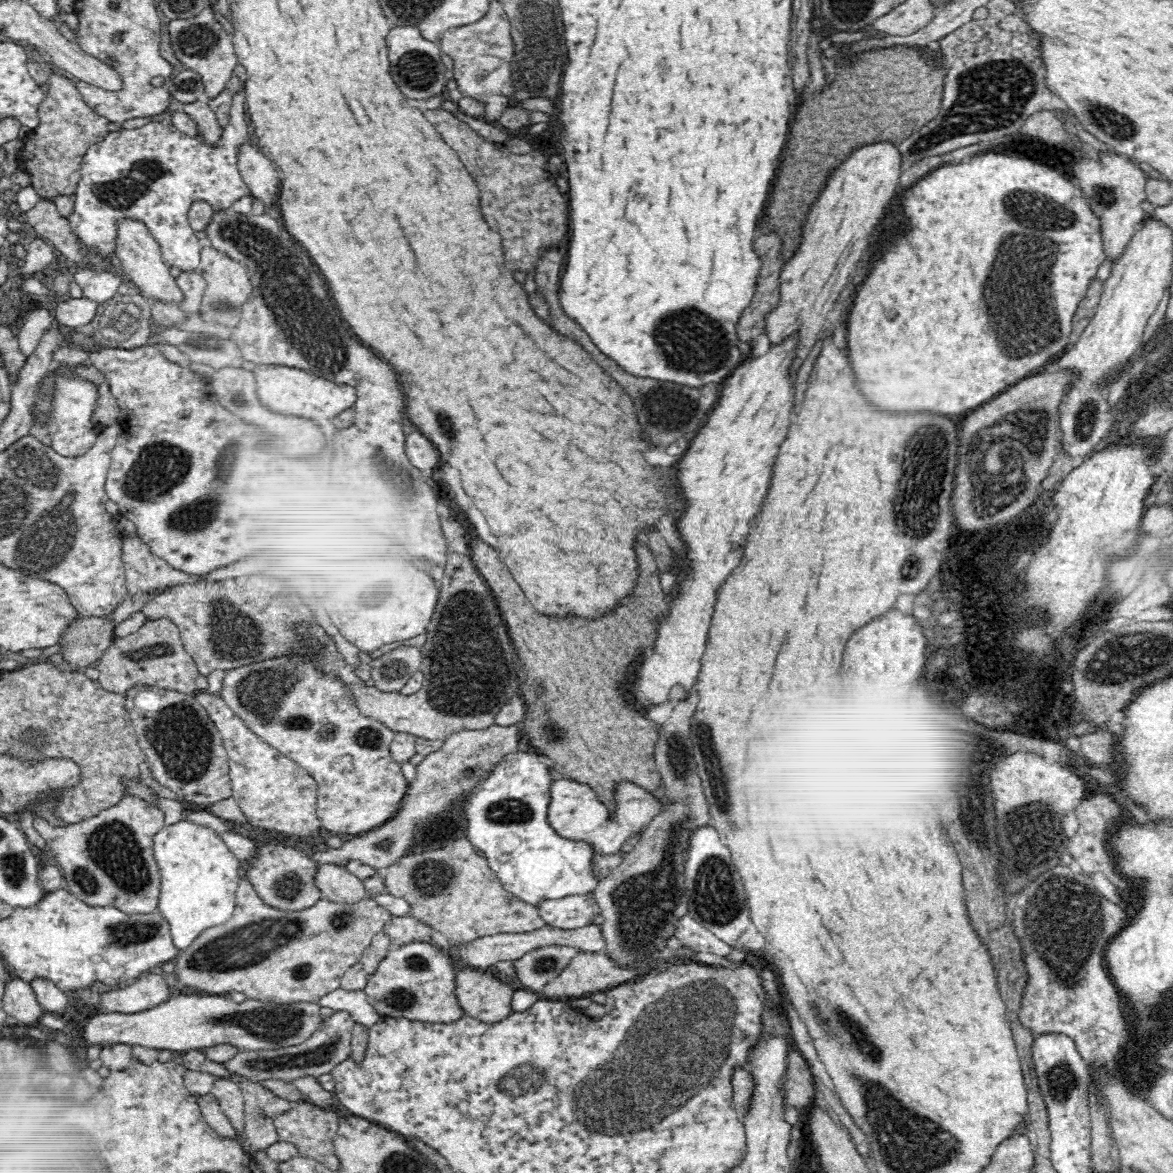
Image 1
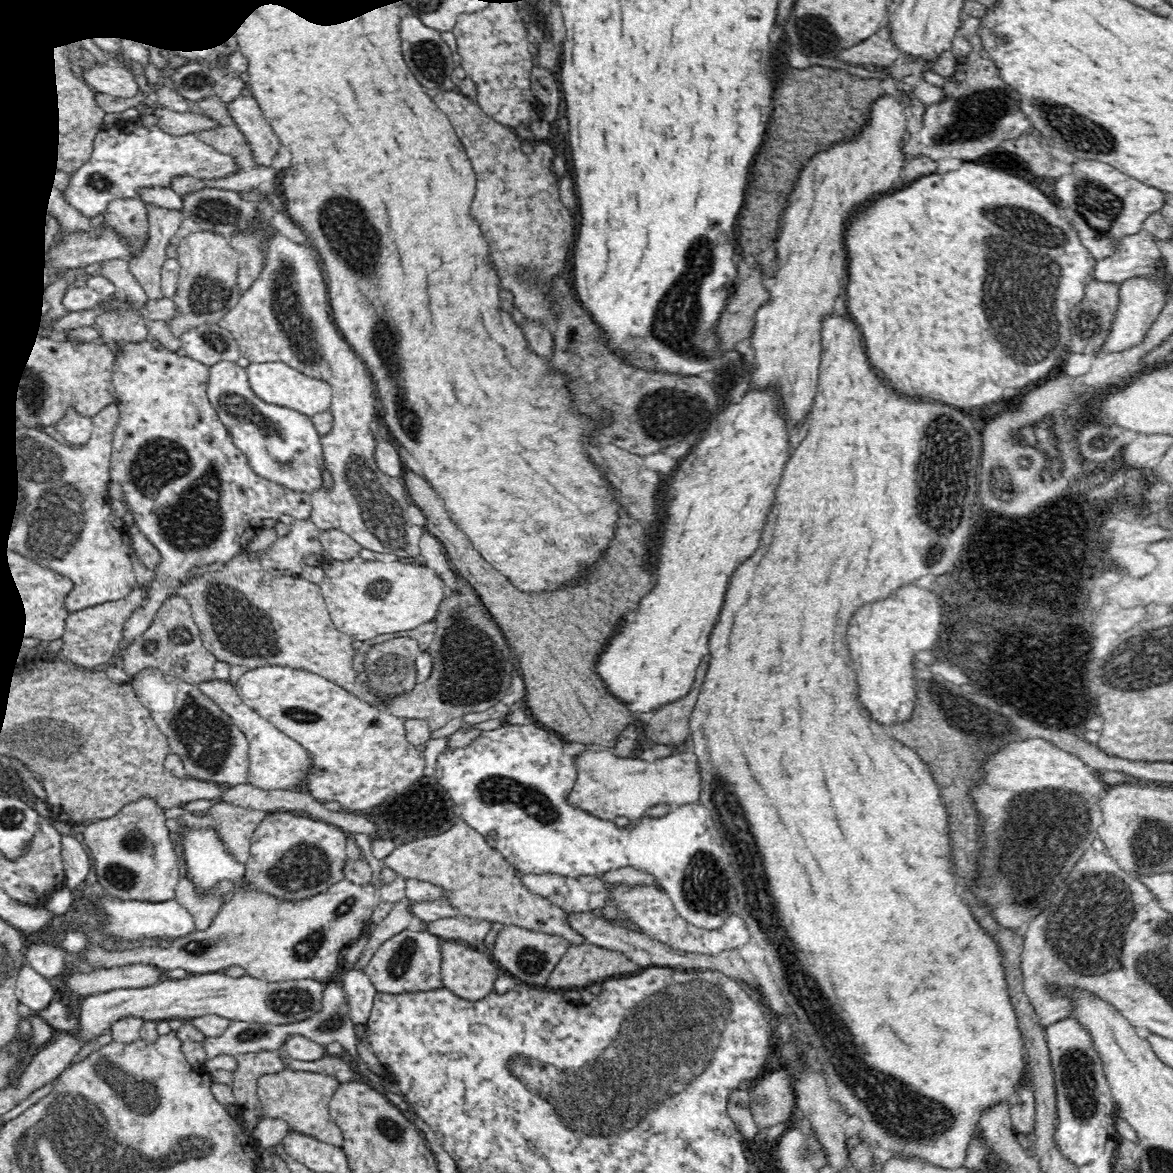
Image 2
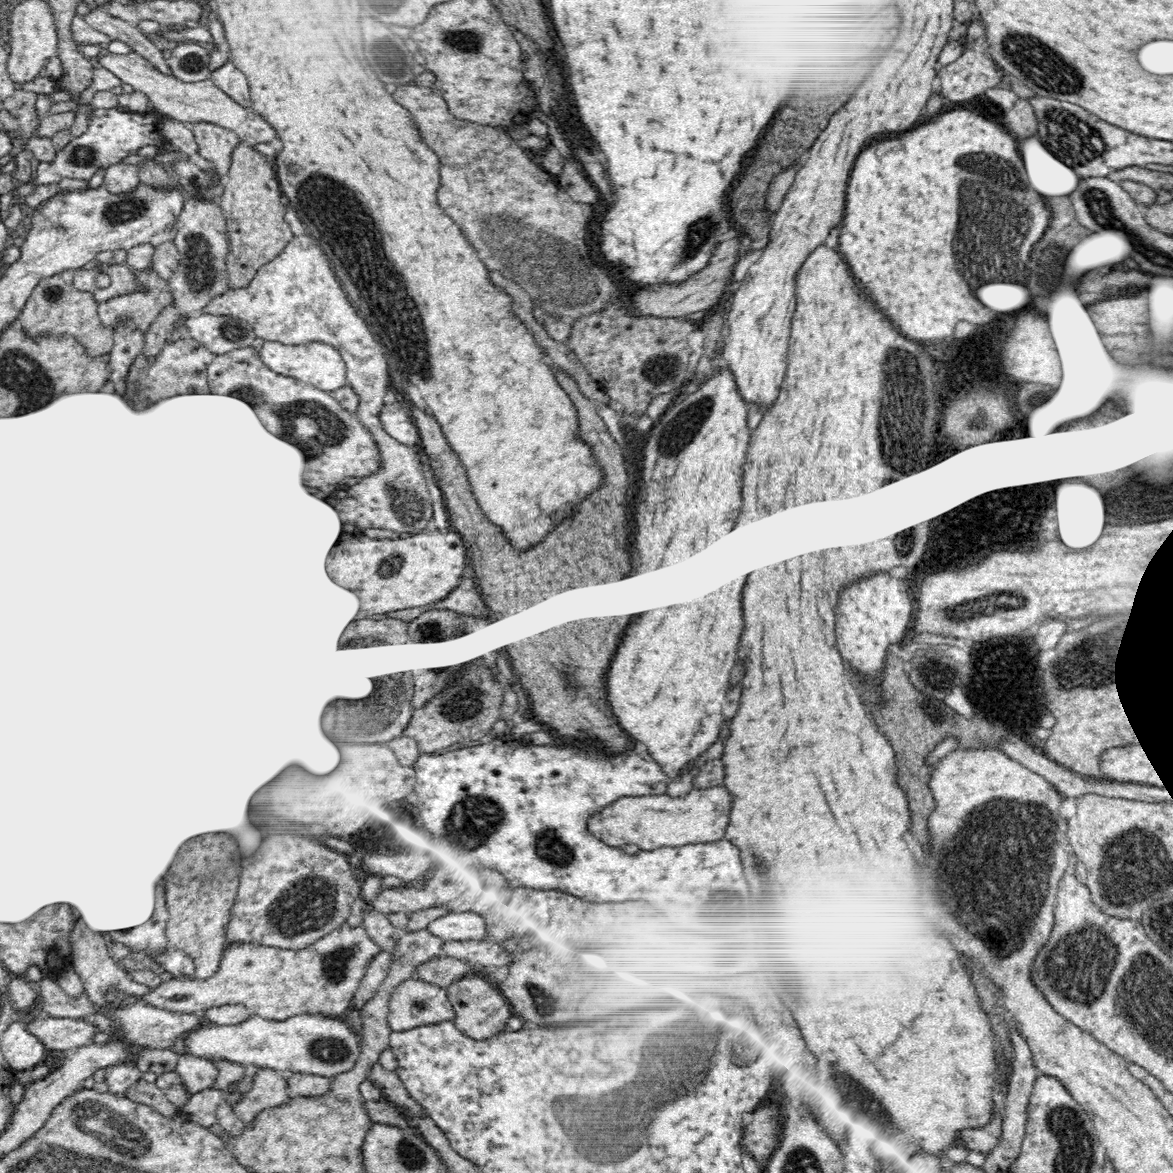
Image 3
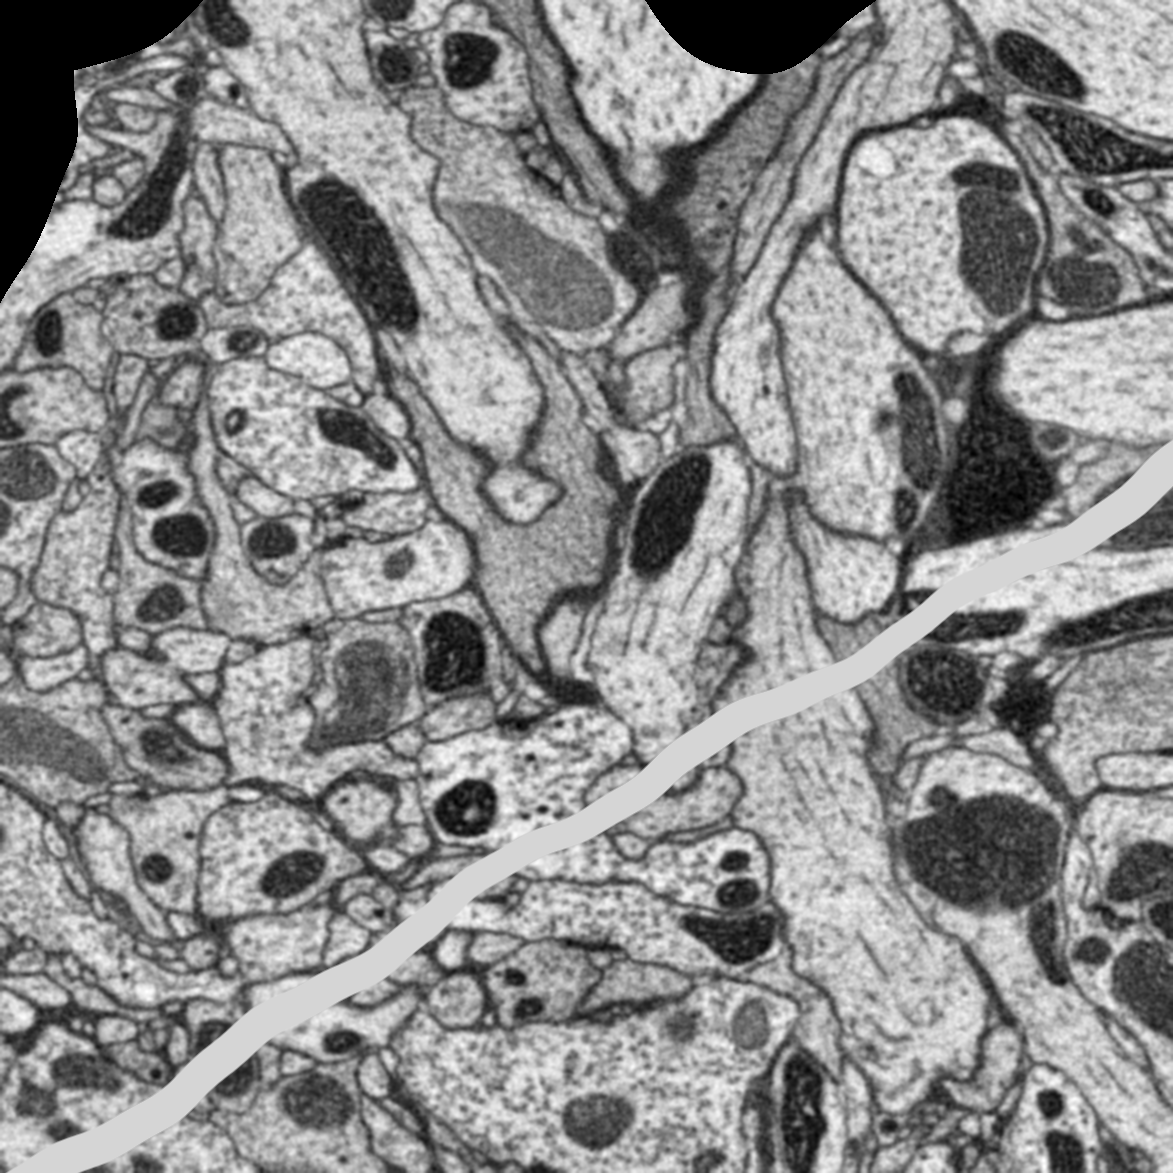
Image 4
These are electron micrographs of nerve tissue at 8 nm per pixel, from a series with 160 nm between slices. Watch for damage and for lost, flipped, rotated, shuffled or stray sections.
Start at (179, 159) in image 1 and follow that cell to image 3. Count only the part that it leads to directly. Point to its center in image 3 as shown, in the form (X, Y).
(111, 135)

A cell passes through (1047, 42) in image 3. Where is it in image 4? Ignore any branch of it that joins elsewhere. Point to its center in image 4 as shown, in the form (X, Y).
(1070, 15)

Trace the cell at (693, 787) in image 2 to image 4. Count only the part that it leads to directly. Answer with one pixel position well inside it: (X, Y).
(651, 814)

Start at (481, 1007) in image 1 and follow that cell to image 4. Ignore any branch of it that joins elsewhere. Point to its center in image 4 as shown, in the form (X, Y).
(459, 1001)

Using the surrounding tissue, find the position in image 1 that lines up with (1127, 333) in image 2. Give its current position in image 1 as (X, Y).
(1120, 318)

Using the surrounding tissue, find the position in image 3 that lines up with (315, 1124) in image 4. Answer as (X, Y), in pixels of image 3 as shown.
(322, 1132)

